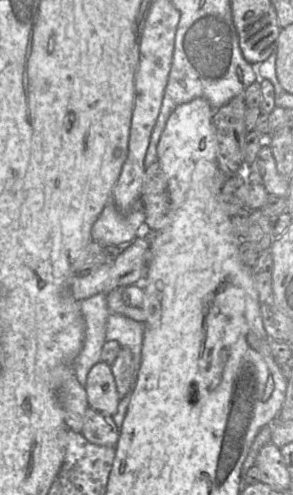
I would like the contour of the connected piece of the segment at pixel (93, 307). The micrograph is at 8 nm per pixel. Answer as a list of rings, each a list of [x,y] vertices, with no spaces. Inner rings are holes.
[[[98,293],[80,301],[85,323],[84,341],[73,367],[77,380],[83,386],[91,368],[101,361],[102,348],[106,342],[106,325],[110,314],[106,294]]]

